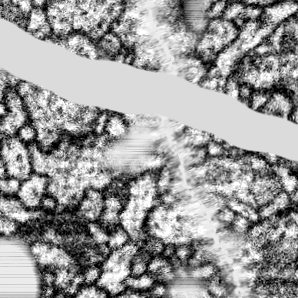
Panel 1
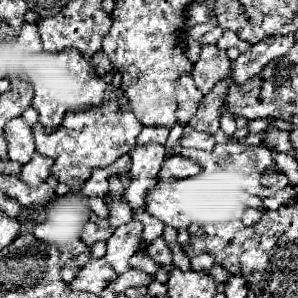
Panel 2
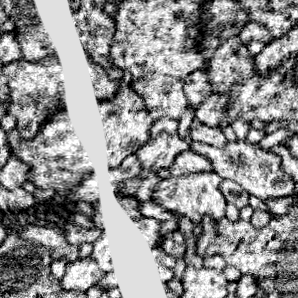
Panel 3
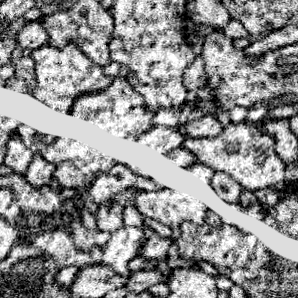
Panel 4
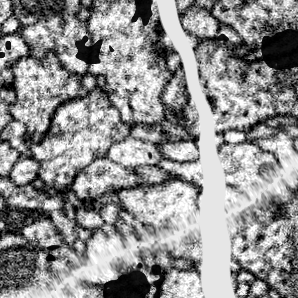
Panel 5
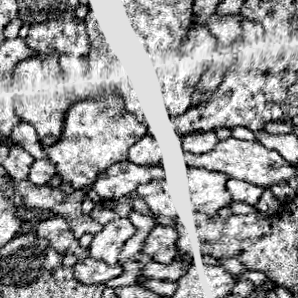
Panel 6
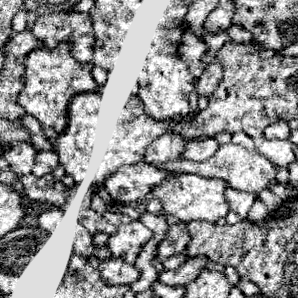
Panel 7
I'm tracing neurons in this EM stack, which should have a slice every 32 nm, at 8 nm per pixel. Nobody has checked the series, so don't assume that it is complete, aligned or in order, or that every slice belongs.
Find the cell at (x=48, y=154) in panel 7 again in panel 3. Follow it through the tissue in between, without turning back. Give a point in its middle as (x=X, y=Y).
(x=10, y=178)

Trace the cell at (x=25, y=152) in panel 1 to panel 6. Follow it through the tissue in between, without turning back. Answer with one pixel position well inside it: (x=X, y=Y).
(x=20, y=161)

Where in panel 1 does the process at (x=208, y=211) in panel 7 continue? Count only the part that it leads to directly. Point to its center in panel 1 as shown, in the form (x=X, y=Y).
(x=179, y=225)

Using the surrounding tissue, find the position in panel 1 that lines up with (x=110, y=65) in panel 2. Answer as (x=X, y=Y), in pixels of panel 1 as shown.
(x=120, y=50)

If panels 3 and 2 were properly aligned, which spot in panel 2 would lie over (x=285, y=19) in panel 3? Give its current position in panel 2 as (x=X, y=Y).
(x=259, y=27)

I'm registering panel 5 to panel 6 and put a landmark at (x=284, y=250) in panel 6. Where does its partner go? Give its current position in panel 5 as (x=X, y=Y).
(x=277, y=253)

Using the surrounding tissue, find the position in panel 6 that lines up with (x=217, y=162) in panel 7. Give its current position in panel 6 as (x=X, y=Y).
(x=216, y=155)

